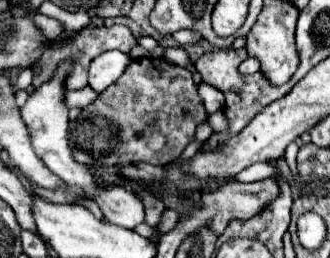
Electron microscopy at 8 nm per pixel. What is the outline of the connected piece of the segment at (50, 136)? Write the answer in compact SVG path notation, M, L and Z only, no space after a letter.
M67 62L59 64L59 70L55 72L55 78L49 80L47 84L43 84L41 88L35 90L35 94L29 96L27 104L21 108L21 116L23 116L23 122L27 124L27 130L29 130L29 136L31 136L31 146L33 146L33 152L43 160L43 164L55 172L65 184L71 184L71 186L79 186L87 192L91 192L91 188L97 188L95 184L95 178L91 176L91 166L87 164L79 164L73 160L73 154L71 154L71 148L67 144L67 126L69 126L69 118L67 118L67 106L63 102L63 96L65 96L65 88L63 88L63 80L67 76Z

